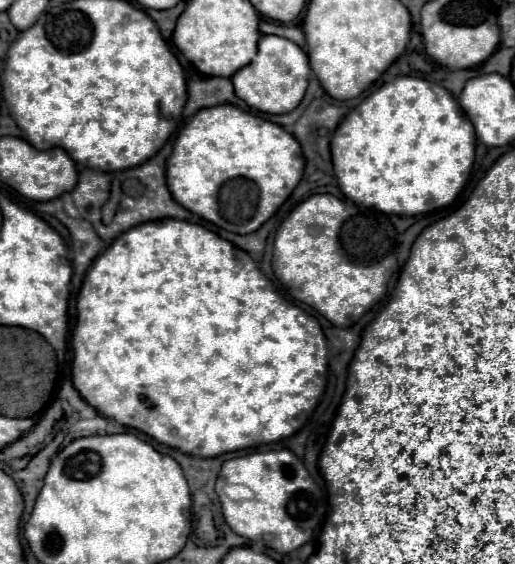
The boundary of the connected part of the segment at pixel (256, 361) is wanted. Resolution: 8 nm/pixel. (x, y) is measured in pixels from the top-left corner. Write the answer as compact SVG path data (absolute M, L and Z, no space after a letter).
M160 219L160 221L148 221L148 223L142 223L142 225L136 225L136 227L128 229L126 233L122 233L122 235L120 235L120 237L118 237L96 261L94 261L88 275L86 275L84 285L82 285L82 289L80 289L77 298L77 313L76 331L74 331L72 383L74 383L74 387L78 389L78 393L82 395L82 399L84 399L88 405L92 405L98 413L102 413L102 415L106 415L106 417L118 421L120 425L132 427L132 429L138 429L138 431L144 431L144 433L148 433L152 439L156 439L158 443L164 443L164 445L174 447L174 449L180 449L182 453L188 453L188 455L194 455L194 457L218 457L218 455L222 455L222 453L230 453L250 448L254 449L254 451L251 452L254 453L257 451L256 448L262 444L266 445L278 442L294 435L294 433L298 433L298 431L302 429L302 425L308 421L310 413L314 411L314 407L316 407L316 403L318 403L318 399L320 399L320 395L322 395L322 391L324 391L324 385L326 385L326 353L328 353L328 349L326 349L326 339L324 339L324 333L322 333L322 329L320 329L320 323L318 323L312 315L304 313L300 307L296 307L296 305L292 305L290 301L286 301L286 299L274 289L272 281L266 279L266 275L256 267L256 263L252 261L252 257L250 257L246 251L234 247L230 241L218 237L216 233L212 233L212 231L208 231L208 229L204 229L202 225L196 225L196 223L188 223L188 221L180 221L180 219Z

